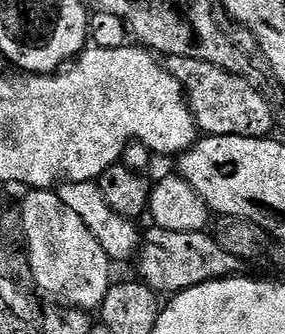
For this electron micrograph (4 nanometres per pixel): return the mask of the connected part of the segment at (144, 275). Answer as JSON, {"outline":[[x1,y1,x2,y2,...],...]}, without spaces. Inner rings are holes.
{"outline":[[157,227,145,230,142,244,136,254,138,273,143,285,149,285,159,295,183,293,200,283,219,281,225,277,239,276,240,259,228,255,224,247,209,232,164,231]]}

